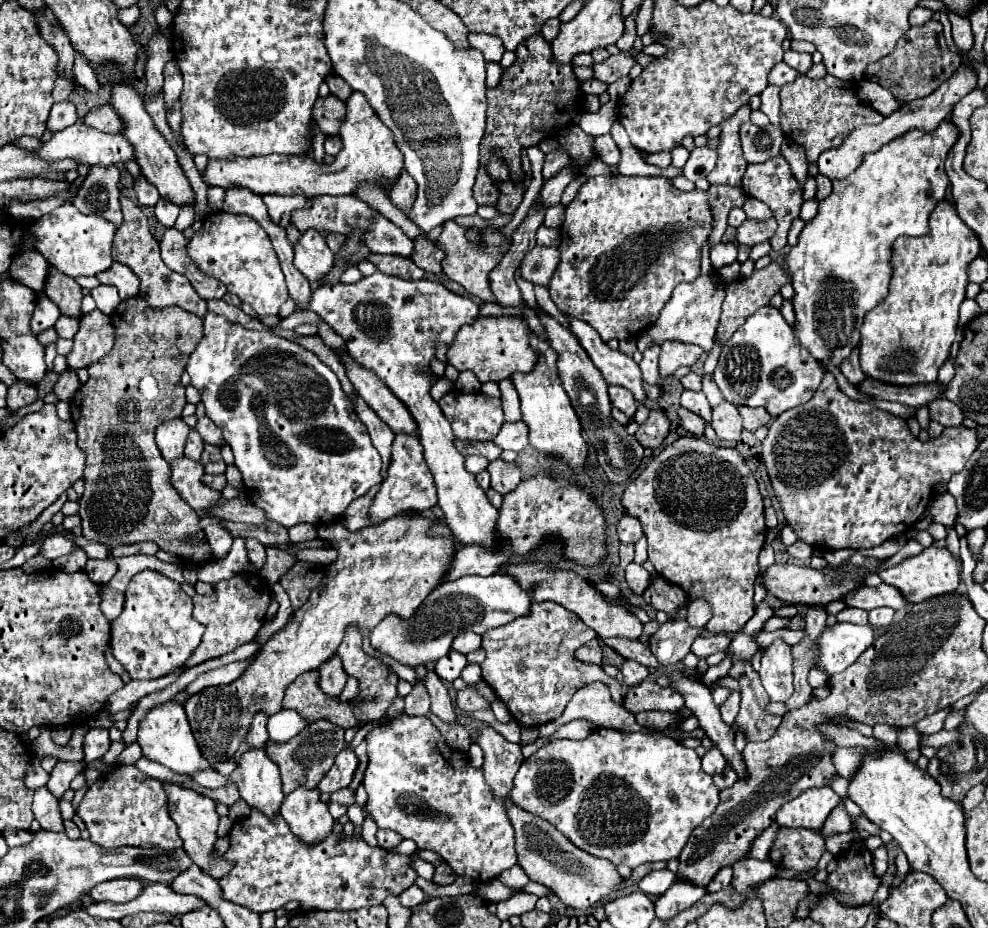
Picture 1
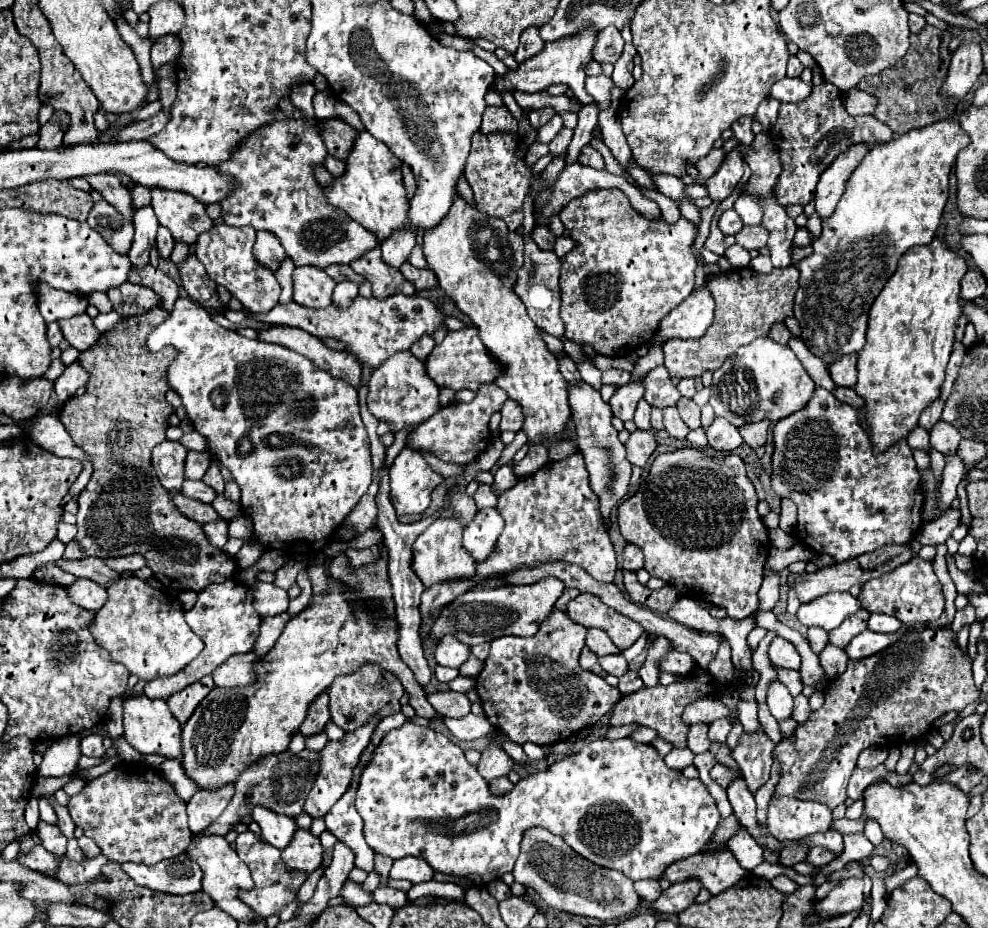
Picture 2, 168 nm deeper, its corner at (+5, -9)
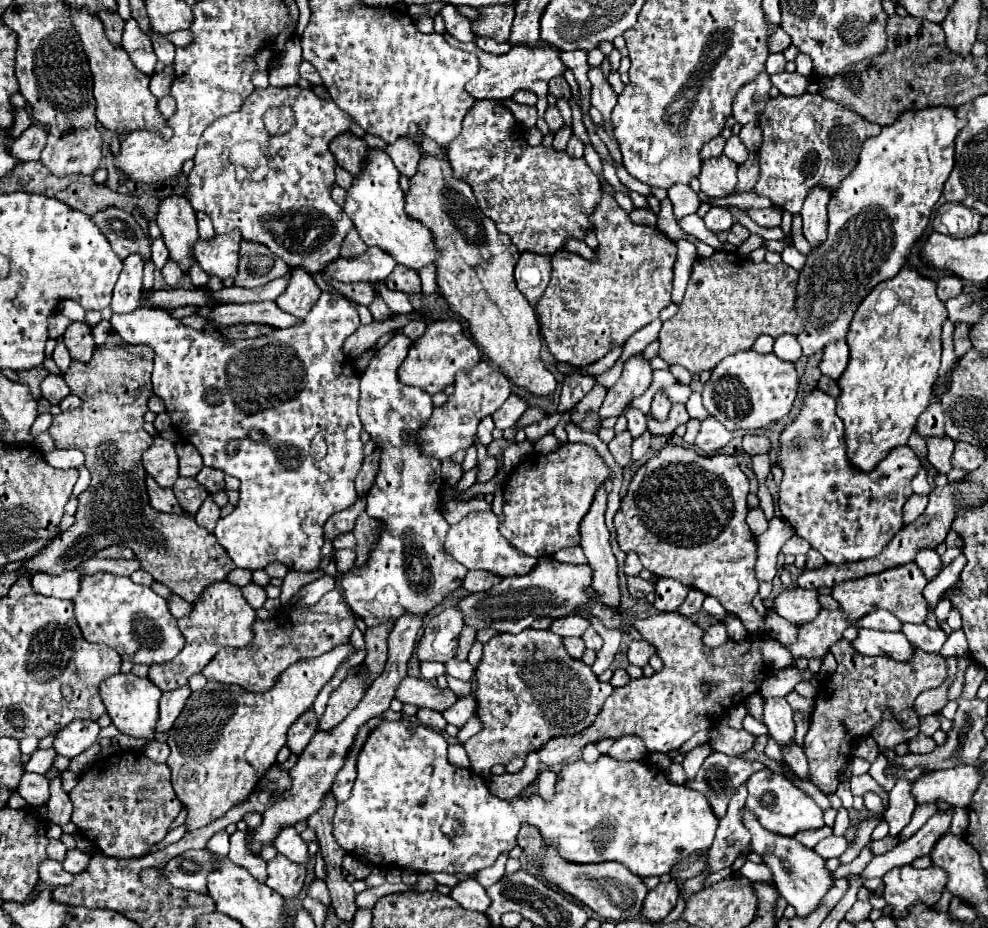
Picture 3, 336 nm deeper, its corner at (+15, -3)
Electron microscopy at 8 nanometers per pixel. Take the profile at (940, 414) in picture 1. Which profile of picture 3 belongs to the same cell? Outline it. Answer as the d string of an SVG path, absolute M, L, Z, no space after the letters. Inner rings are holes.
M945 436L945 438L927 438L927 448L929 448L927 458L941 474L947 474L953 468L951 466L953 446L955 446L955 442L949 436Z

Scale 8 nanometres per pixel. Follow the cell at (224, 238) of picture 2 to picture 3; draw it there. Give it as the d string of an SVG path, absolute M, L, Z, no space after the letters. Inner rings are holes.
M233 230L229 234L215 236L215 240L211 240L211 242L199 240L195 244L197 264L207 274L213 274L219 278L235 276L237 274L239 244L241 244L241 234L237 230Z

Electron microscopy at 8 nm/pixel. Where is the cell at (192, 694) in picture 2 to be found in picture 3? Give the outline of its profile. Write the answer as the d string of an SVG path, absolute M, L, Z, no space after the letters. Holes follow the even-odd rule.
M189 686L185 688L179 688L179 690L173 690L173 692L163 692L161 700L159 700L159 722L157 722L157 734L159 732L167 732L175 718L181 714L183 706L185 706L185 700L189 698L191 690Z

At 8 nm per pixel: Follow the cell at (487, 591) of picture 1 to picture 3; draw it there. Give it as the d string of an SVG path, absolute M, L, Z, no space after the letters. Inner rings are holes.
M543 558L527 576L503 578L491 590L469 594L467 598L459 600L457 608L461 608L465 616L465 626L473 626L477 630L495 628L499 632L519 634L525 628L529 628L531 622L537 618L555 620L561 616L579 614L587 618L591 626L601 634L603 624L595 620L595 616L589 616L589 612L581 610L587 602L591 602L591 598L587 596L587 588L591 586L591 580L593 580L593 570L587 564L573 566L573 564L561 564L553 558Z

